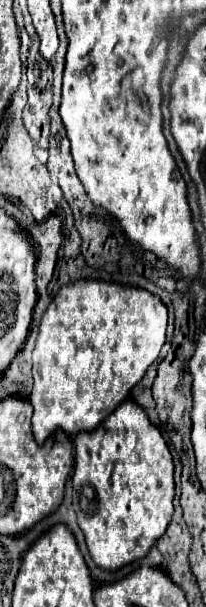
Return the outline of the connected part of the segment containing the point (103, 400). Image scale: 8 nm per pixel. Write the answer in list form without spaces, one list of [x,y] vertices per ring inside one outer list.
[[[77,281],[61,287],[45,311],[33,351],[33,391],[29,403],[35,409],[33,435],[43,445],[53,433],[63,431],[75,437],[79,431],[93,431],[117,405],[129,399],[135,383],[141,381],[149,365],[157,359],[167,329],[167,307],[163,301],[137,287],[105,281]]]

